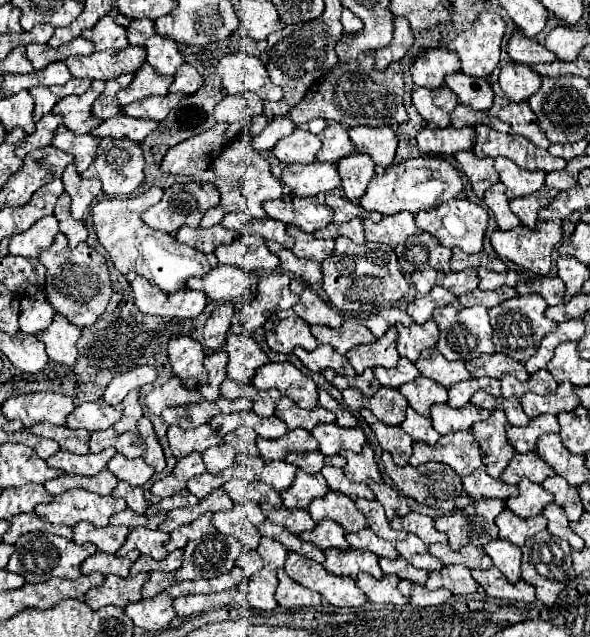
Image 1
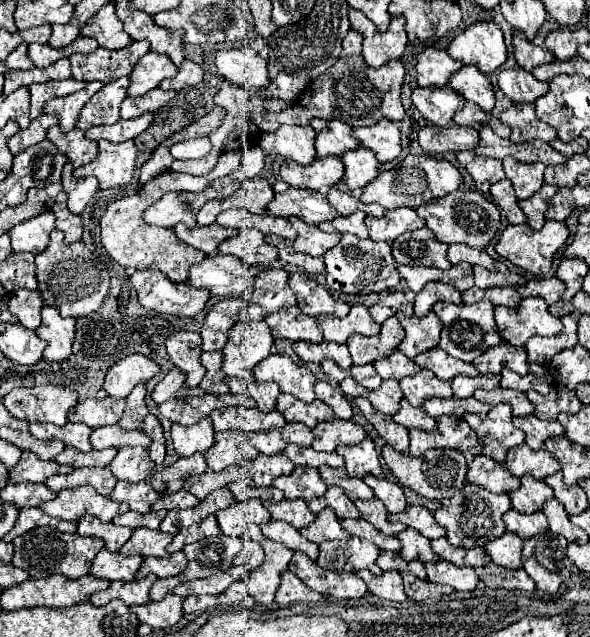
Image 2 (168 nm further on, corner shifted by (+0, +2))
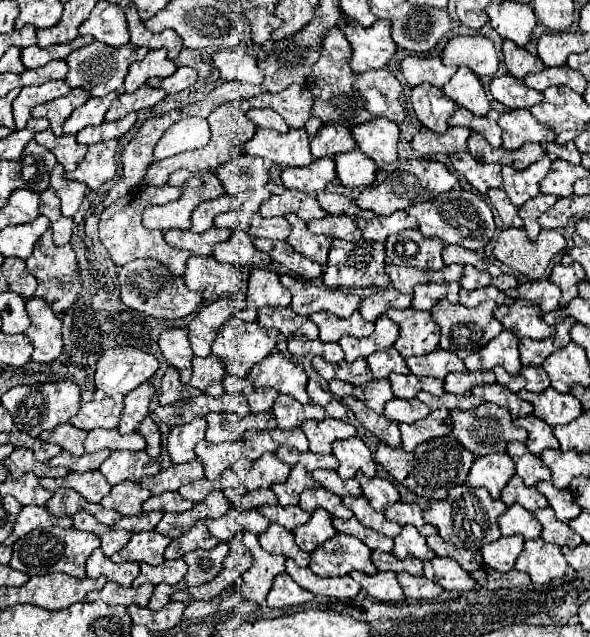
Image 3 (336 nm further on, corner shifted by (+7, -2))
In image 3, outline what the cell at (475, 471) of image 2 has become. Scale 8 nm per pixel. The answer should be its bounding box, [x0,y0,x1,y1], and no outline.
[467,452,515,498]

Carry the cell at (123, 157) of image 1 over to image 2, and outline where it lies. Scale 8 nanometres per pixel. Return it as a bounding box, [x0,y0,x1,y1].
[74,140,136,188]

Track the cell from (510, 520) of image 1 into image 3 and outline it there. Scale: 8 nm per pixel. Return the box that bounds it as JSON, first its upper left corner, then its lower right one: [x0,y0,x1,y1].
[499,504,541,540]

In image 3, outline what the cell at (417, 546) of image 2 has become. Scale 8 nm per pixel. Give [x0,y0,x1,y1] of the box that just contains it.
[393,526,433,560]

